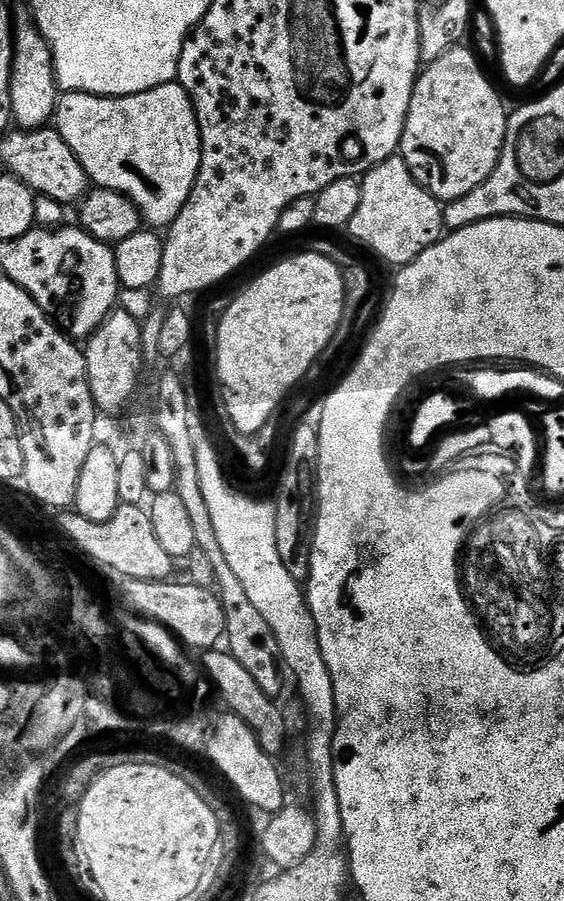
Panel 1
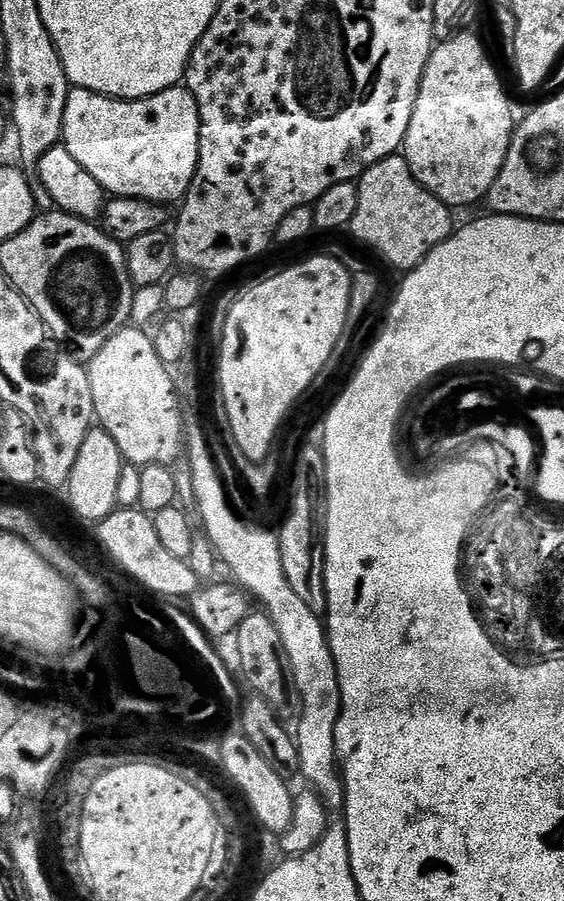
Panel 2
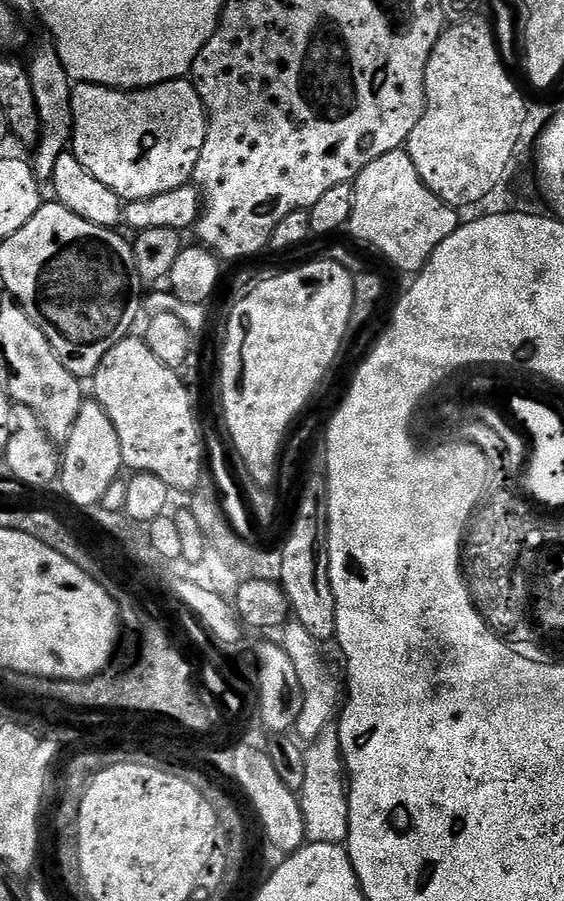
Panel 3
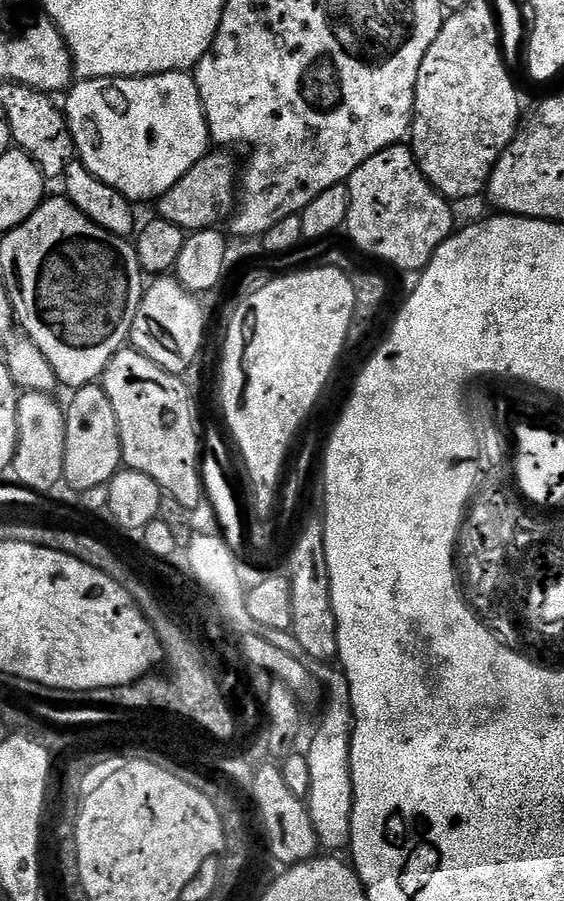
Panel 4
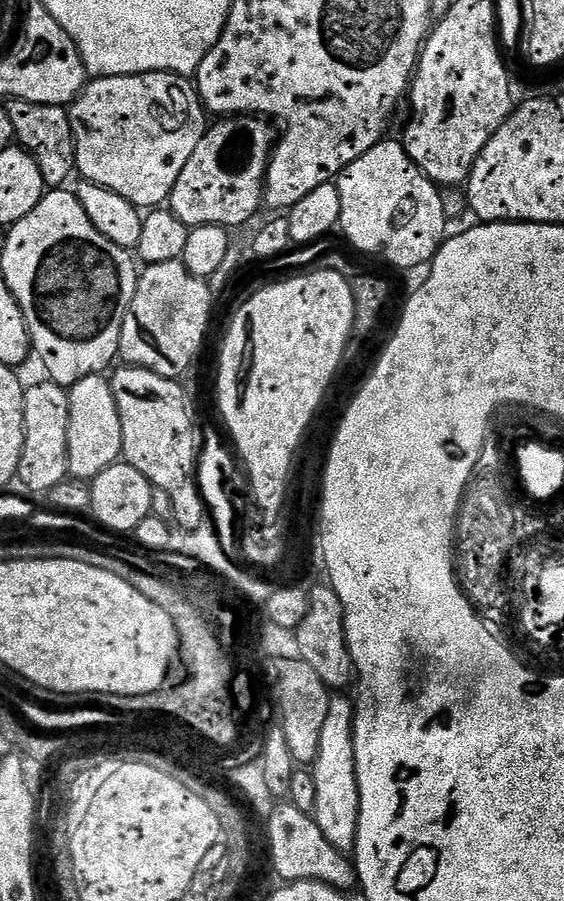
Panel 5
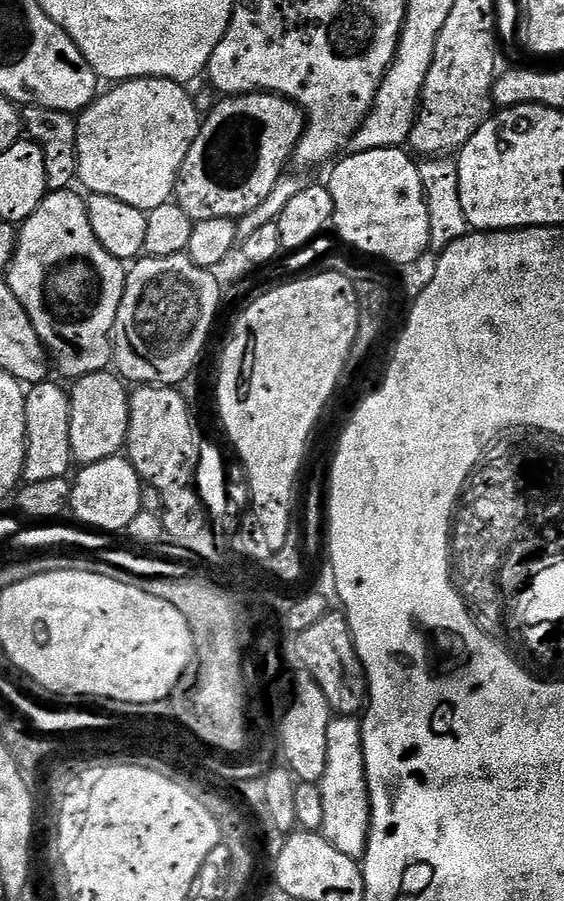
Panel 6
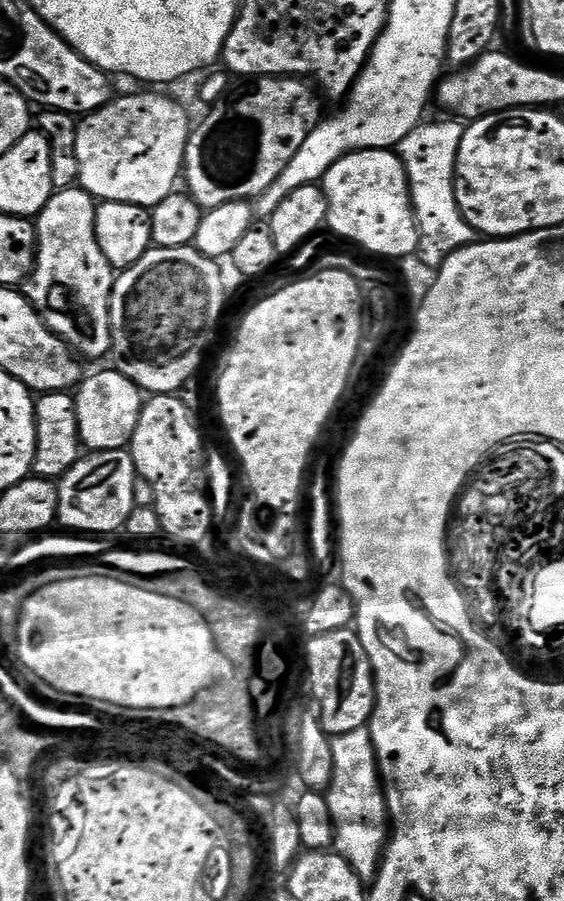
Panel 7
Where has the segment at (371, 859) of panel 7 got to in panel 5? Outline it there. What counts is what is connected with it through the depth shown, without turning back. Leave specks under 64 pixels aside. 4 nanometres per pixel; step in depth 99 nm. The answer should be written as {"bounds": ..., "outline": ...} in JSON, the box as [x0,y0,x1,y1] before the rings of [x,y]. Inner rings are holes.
{"bounds":[311,694,360,853],"outline":[[[344,694],[332,696],[326,722],[322,725],[322,739],[318,742],[318,758],[311,765],[314,786],[318,789],[318,802],[314,819],[318,830],[326,834],[326,842],[340,852],[351,853],[356,846],[356,831],[360,817],[360,791],[354,762],[354,718],[356,710],[351,699]]]}

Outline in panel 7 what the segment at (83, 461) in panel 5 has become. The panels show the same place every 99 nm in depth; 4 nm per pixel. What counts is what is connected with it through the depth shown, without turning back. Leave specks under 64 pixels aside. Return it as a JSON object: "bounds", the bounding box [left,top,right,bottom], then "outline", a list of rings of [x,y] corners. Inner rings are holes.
{"bounds":[75,370,145,452],"outline":[[[109,370],[96,372],[93,376],[85,375],[75,389],[76,413],[78,414],[78,434],[81,445],[88,452],[105,452],[106,450],[127,449],[134,438],[134,430],[138,430],[138,418],[144,409],[145,393],[126,374]]]}

